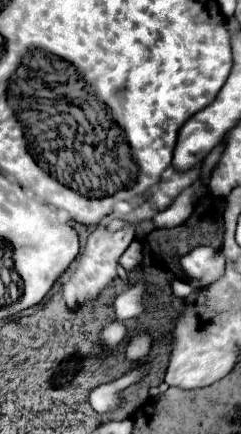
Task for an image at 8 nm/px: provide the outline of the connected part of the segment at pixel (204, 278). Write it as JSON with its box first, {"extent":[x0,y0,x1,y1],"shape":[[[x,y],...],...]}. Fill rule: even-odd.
{"extent":[179,247,225,289],"shape":[[[195,247],[191,253],[183,255],[179,263],[195,289],[211,285],[225,273],[225,255],[221,249],[213,247]]]}

